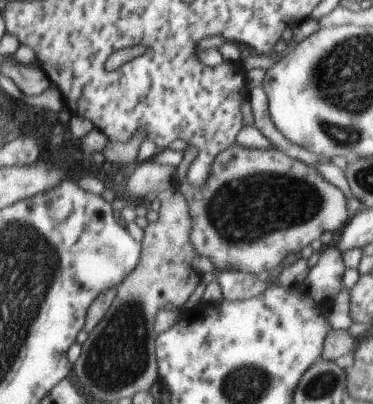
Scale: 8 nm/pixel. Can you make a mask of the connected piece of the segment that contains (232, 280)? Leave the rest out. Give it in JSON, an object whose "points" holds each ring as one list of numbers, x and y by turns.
{"points":[[233,269,215,271,214,279,217,280,224,300,241,301,259,295,265,288,257,276]]}

